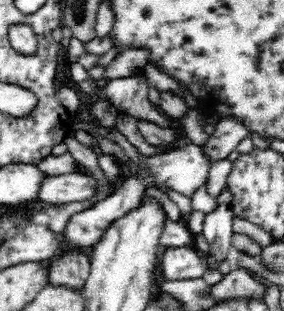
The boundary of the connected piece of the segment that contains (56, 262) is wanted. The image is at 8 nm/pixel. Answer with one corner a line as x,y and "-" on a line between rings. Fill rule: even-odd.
80,249
64,251
59,257
47,262
49,281
52,284
66,284
82,289
88,277
91,263
90,254

